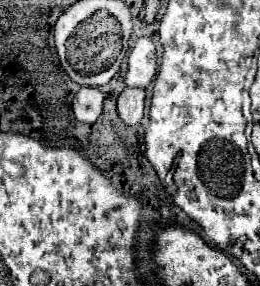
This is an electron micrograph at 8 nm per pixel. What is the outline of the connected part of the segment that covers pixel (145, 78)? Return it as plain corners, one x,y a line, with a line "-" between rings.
149,37
135,41
129,57
129,67
125,73
125,85
129,87
147,87
157,73
157,51

